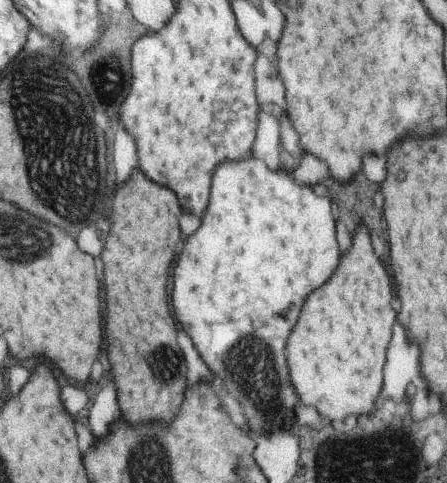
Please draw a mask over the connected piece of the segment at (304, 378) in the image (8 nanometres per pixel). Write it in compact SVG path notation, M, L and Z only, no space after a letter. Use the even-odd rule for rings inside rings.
M358 228L354 254L342 256L338 276L310 296L306 316L302 316L298 332L290 336L294 388L306 406L314 406L330 422L370 414L382 390L382 370L396 314L388 304L392 298L390 278L372 254L368 238L366 228Z

